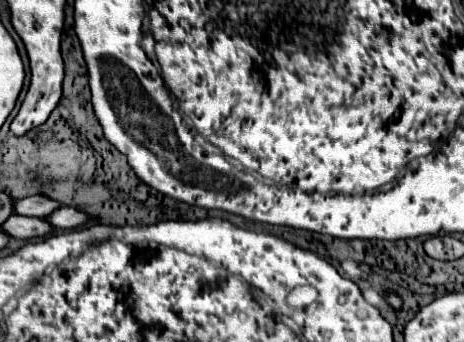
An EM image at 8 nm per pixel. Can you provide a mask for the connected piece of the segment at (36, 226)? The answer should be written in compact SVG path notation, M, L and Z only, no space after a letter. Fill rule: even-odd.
M10 216L4 224L2 224L4 234L12 236L12 238L22 238L22 240L30 240L36 236L46 236L52 232L52 226L46 224L46 220L42 218L24 218L24 216Z

